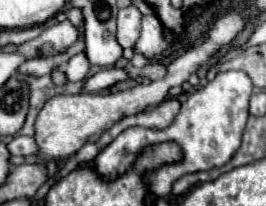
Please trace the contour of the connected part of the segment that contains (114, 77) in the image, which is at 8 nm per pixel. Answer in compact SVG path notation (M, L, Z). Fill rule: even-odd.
M109 68L109 70L101 70L95 76L91 76L85 84L85 92L97 92L97 90L105 90L111 88L113 84L127 80L129 74L125 68Z

